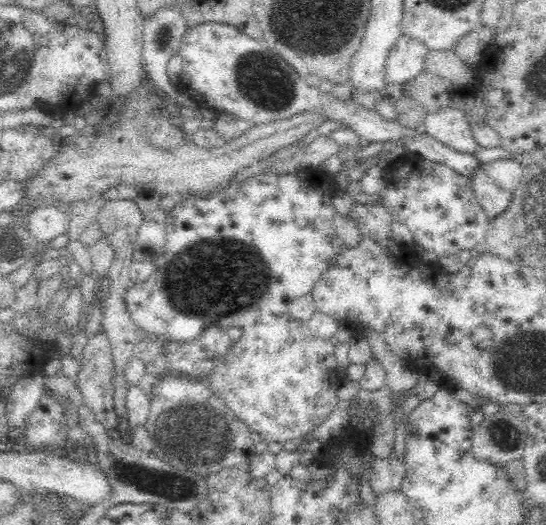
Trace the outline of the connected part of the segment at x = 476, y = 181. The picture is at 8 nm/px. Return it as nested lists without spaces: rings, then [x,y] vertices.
[[[483,165],[477,166],[468,178],[479,200],[479,204],[482,205],[489,219],[494,215],[499,215],[510,204],[512,191],[501,189],[501,187],[487,175],[487,172],[483,169]]]

